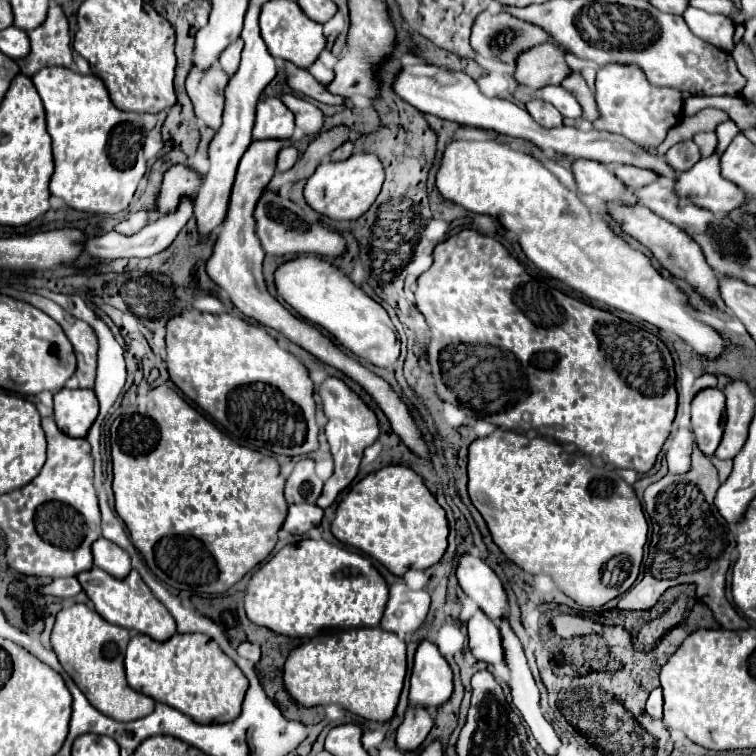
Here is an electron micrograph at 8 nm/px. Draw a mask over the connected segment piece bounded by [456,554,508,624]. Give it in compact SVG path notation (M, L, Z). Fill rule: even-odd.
M466 554L458 562L458 582L484 614L500 624L500 616L508 616L508 594L492 568L476 554Z

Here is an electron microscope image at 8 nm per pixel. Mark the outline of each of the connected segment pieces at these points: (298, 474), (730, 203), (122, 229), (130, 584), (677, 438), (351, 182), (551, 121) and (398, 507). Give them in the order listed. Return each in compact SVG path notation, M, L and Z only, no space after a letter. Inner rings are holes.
M302 458L286 480L286 488L284 488L286 502L288 504L300 504L300 502L316 504L322 492L322 486L324 482L314 472L314 460Z
M718 156L704 158L682 172L676 178L674 188L680 196L688 196L692 204L700 204L700 208L708 208L716 214L728 214L744 202L744 192L722 178Z
M138 210L138 212L130 214L126 220L120 222L120 224L116 226L116 232L130 236L130 234L134 234L134 232L140 232L140 228L144 228L148 222L150 222L148 210Z
M92 568L88 572L78 574L78 582L82 584L84 592L94 602L96 612L104 620L108 620L108 622L112 622L116 626L128 628L128 630L138 630L140 634L146 634L146 636L150 636L150 638L154 638L158 642L164 642L164 640L168 640L168 638L172 638L176 634L174 618L152 596L150 588L142 582L142 578L140 578L140 574L136 570L132 570L126 578L118 580L118 578L112 578L108 572L100 570L100 568Z
M678 428L678 432L672 436L670 448L668 448L668 452L666 452L668 470L670 470L672 474L690 472L692 446L694 446L694 436L692 436L690 428Z
M346 142L340 148L332 152L332 160L342 162L322 162L316 172L306 180L304 186L304 198L306 202L320 214L334 218L334 220L356 220L360 218L376 200L380 194L382 182L384 182L384 168L382 162L374 154L352 154L354 144ZM338 196L338 198L336 198Z
M534 98L534 100L526 102L526 110L544 128L558 128L558 126L562 126L564 116L560 116L560 112L556 112L556 108L552 108L552 104L548 104L544 100Z
M386 466L386 468L380 468L368 474L358 484L354 484L350 492L344 496L344 500L338 504L336 518L332 522L332 534L342 544L350 544L362 550L364 554L376 558L396 576L404 576L406 570L410 568L426 570L438 564L448 548L448 532L450 528L448 528L446 512L436 502L436 498L430 494L430 490L424 486L422 478L408 466Z

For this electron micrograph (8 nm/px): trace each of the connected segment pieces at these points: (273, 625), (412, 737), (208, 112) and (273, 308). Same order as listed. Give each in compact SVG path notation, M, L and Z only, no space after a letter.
M306 538L296 544L284 546L250 578L244 608L248 618L258 626L266 626L272 632L278 632L290 638L314 638L318 630L378 626L382 620L386 602L388 602L388 584L366 556L332 546L326 540Z
M408 708L404 722L400 724L398 732L396 732L396 746L402 752L414 752L422 746L422 742L426 740L428 732L432 730L434 722L428 714L428 710L424 708Z
M214 66L208 72L192 68L186 78L186 90L194 104L194 114L212 130L218 130L222 124L226 86L228 76L220 66Z
M254 140L248 150L244 152L240 166L238 166L238 174L236 174L236 182L232 188L232 196L230 196L230 206L228 206L228 216L226 216L226 224L214 244L214 254L210 256L210 260L206 262L206 272L208 276L222 288L228 292L232 304L248 318L264 324L266 328L272 328L280 334L284 334L290 342L298 344L300 348L304 348L306 352L310 352L314 358L318 358L320 362L340 370L342 374L346 374L348 378L352 378L356 384L360 384L366 394L370 394L370 398L378 404L378 408L386 414L386 418L390 420L390 426L394 430L394 434L406 444L406 448L410 448L410 452L414 452L416 456L430 460L430 450L426 446L426 440L410 412L410 408L400 400L400 396L392 390L392 386L376 376L374 372L370 372L368 368L364 368L360 362L352 360L348 354L344 354L328 336L324 336L316 326L308 324L302 318L292 316L270 292L268 286L264 282L262 276L262 262L264 262L264 250L260 246L260 240L254 232L254 208L260 200L260 192L264 190L264 186L270 182L270 178L274 176L274 168L276 168L276 156L280 152L280 148L290 146L290 140Z

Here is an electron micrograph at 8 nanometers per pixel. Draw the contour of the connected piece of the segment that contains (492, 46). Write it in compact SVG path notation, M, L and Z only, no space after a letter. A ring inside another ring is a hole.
M482 12L476 18L476 22L472 26L472 36L470 36L470 44L472 44L476 54L480 54L484 58L498 58L498 60L502 60L502 62L506 62L510 66L514 66L514 60L516 60L516 56L520 52L524 52L524 50L528 50L528 48L532 48L536 44L542 44L546 40L550 40L550 38L542 28L530 26L530 24L510 16L510 14L492 16L490 12Z

